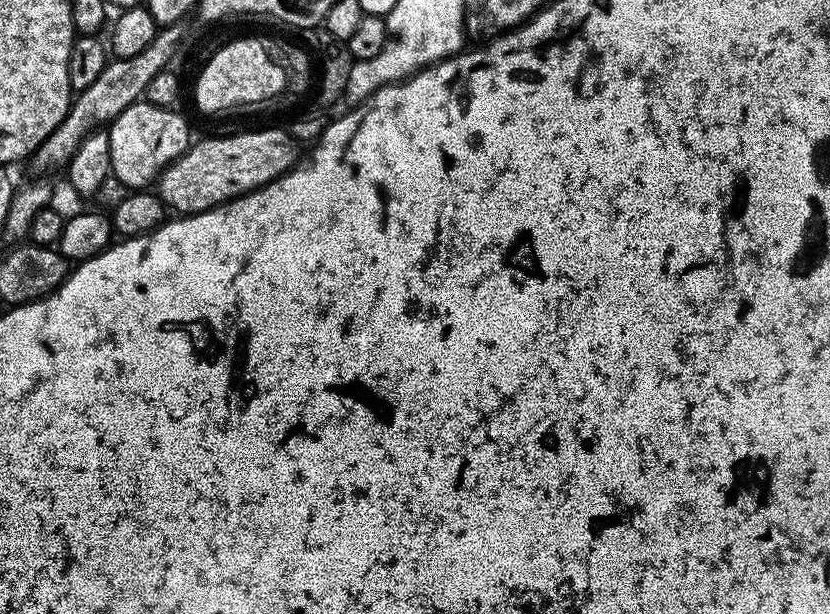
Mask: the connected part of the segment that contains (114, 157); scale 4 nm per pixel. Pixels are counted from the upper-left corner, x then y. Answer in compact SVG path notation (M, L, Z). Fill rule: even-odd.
M147 102L131 104L114 122L114 126L107 129L110 142L110 162L112 163L112 175L117 176L130 190L144 190L151 182L159 181L161 172L173 164L175 160L190 146L188 140L188 120L182 113L176 112L175 107L163 108Z

